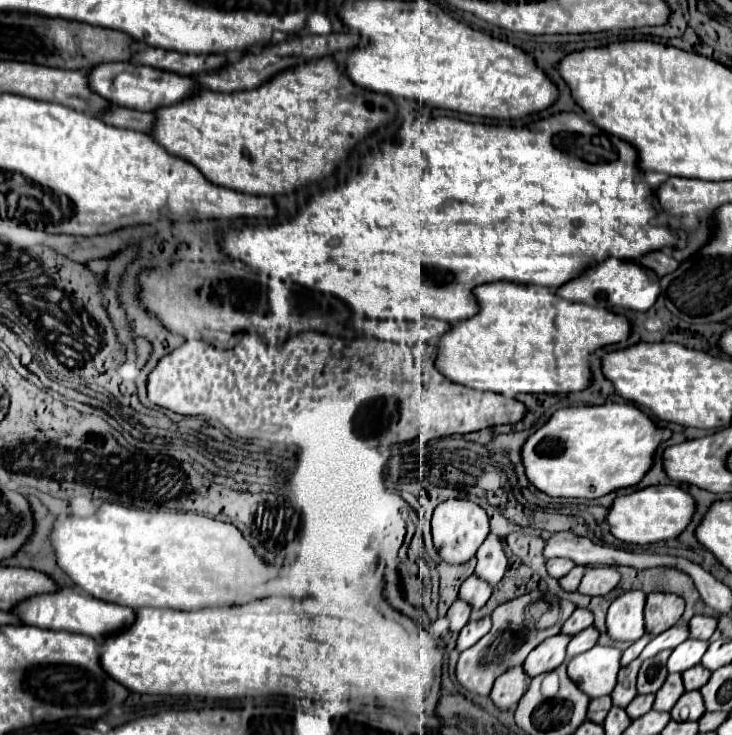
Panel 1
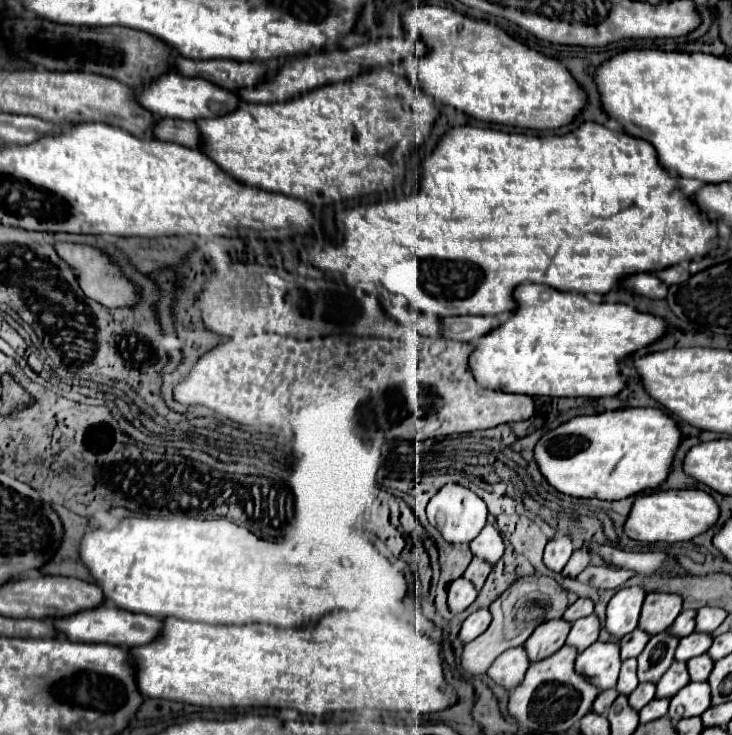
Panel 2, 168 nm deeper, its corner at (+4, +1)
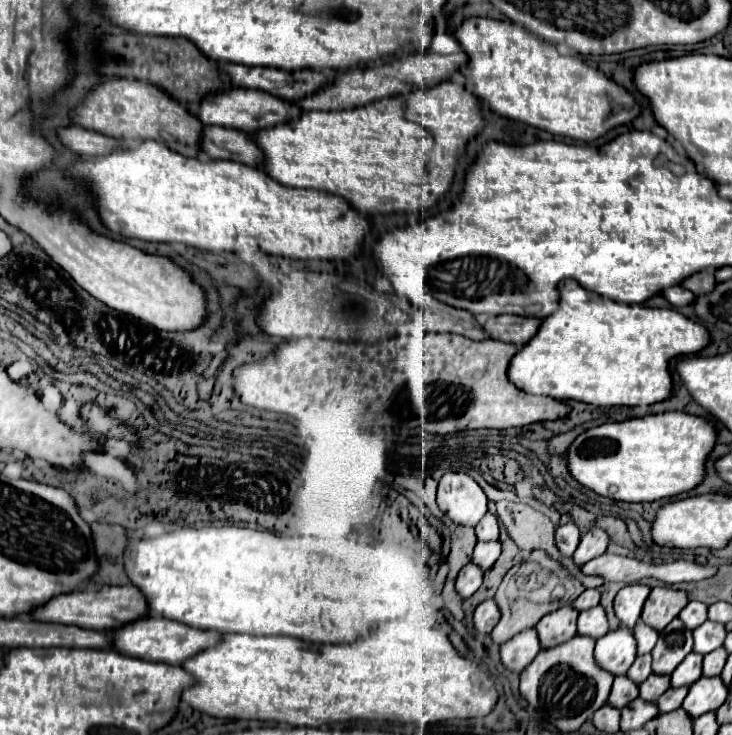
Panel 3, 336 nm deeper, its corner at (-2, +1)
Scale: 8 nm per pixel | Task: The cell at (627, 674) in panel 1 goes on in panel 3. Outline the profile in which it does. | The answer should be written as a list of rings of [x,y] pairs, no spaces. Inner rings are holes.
[[[644,654],[644,656],[638,656],[636,660],[634,660],[634,664],[630,666],[630,670],[628,670],[628,678],[634,682],[634,684],[640,684],[640,682],[644,682],[650,674],[652,674],[652,668],[650,668],[650,662],[652,662],[652,658],[650,658],[650,654]]]

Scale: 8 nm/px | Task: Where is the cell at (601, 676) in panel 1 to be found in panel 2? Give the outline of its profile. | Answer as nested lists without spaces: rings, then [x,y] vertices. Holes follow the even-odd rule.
[[[594,642],[578,654],[576,672],[586,676],[588,682],[600,690],[614,688],[620,672],[620,646],[614,642]]]

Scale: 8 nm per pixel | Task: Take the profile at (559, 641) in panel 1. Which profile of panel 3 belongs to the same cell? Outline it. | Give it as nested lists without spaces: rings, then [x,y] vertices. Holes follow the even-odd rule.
[[[570,606],[544,616],[536,624],[540,646],[554,648],[554,646],[560,646],[560,644],[568,642],[570,638],[574,638],[576,636],[576,618],[578,618],[578,612]]]

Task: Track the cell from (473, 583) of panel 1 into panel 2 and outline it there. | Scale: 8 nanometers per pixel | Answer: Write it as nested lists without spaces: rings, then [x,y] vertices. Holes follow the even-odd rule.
[[[474,556],[472,562],[470,562],[470,566],[468,566],[466,572],[464,572],[464,578],[468,578],[468,580],[480,590],[480,586],[486,582],[490,570],[492,570],[492,564],[490,564],[490,562]]]

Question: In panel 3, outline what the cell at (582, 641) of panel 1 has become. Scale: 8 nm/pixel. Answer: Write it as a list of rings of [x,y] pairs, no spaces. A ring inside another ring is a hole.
[[[594,606],[592,610],[584,610],[578,616],[578,634],[588,638],[602,638],[608,632],[608,620],[602,606]]]

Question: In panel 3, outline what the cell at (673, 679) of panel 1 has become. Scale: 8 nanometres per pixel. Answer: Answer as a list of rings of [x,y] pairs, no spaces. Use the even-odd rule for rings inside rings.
[[[690,652],[680,666],[672,672],[672,688],[680,688],[680,686],[692,686],[700,676],[702,676],[702,658],[700,654]]]

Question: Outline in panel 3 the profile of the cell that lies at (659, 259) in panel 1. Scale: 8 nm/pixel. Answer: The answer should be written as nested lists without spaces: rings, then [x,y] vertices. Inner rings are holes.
[[[700,270],[700,272],[696,272],[696,274],[688,276],[688,278],[684,278],[680,286],[688,288],[688,290],[694,292],[694,294],[704,294],[704,292],[712,290],[714,284],[716,284],[716,280],[714,280],[712,270]]]

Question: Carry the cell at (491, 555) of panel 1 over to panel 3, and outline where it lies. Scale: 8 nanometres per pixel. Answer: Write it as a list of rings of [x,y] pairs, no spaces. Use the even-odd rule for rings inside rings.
[[[490,512],[484,516],[484,520],[476,526],[476,536],[480,542],[490,542],[490,540],[500,540],[500,528],[498,528],[498,520],[496,516],[492,516]]]

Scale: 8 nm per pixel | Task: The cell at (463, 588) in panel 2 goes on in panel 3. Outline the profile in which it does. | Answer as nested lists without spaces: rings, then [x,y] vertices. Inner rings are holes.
[[[472,562],[464,568],[464,572],[458,574],[458,578],[456,578],[456,592],[460,594],[462,600],[468,600],[482,586],[482,574],[484,572]]]

